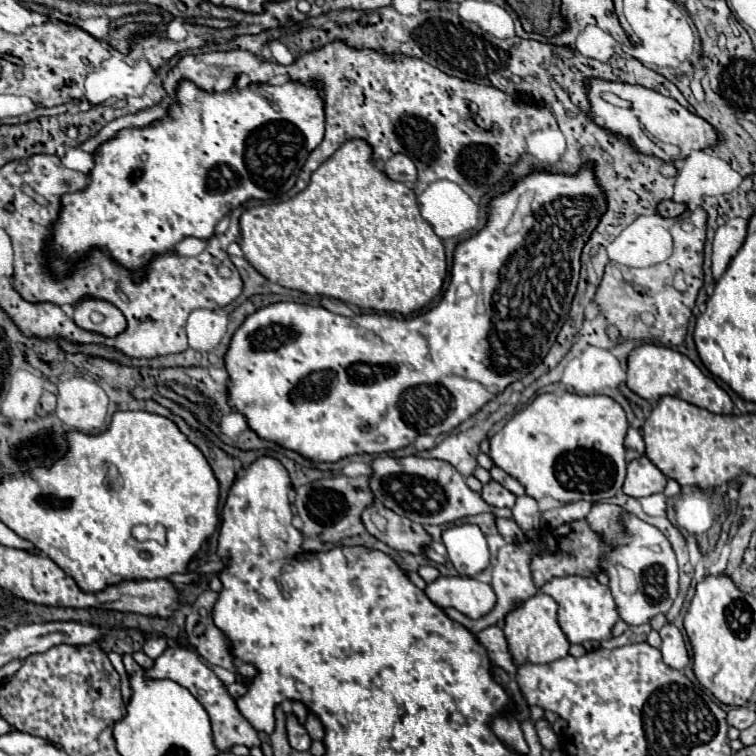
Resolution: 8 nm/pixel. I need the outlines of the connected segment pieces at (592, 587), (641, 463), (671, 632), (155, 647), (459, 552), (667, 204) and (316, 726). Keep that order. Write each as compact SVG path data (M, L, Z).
M557 576L545 582L540 592L548 594L558 604L558 621L569 640L569 644L585 644L591 640L603 642L611 638L611 630L619 620L617 604L611 596L611 590L601 584L597 578L587 576Z
M647 456L633 460L627 464L627 478L623 484L623 492L633 498L645 498L663 492L667 478L661 470L649 462Z
M665 624L661 630L661 654L663 662L675 670L683 670L689 664L689 654L681 632L673 624Z
M159 636L159 638L149 638L147 642L145 642L145 646L143 646L143 652L149 656L149 658L159 658L159 654L163 654L163 650L167 648L167 640L163 638L163 636Z
M475 524L447 528L443 532L443 544L447 548L449 560L461 576L473 578L489 566L491 554L487 548L487 540Z
M663 200L663 202L659 204L659 208L657 208L657 212L663 214L665 218L675 218L675 216L683 214L683 210L685 210L685 204L677 204L677 202L673 202L673 200Z
M309 714L309 716L307 716L305 728L307 728L307 732L309 732L309 736L311 736L313 740L323 740L323 726L321 726L319 718L315 718L315 714Z

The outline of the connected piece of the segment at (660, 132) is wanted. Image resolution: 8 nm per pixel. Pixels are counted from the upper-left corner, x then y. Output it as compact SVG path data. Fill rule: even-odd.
M589 78L585 82L587 90L587 100L589 100L589 112L587 116L603 130L625 138L637 152L655 156L663 162L673 162L677 158L685 158L693 150L703 150L707 146L713 146L717 142L717 134L711 124L707 124L703 118L697 114L689 112L683 108L677 100L667 98L655 90L643 88L643 86L633 86L633 84L621 84L621 82L607 82L599 78ZM603 92L613 92L615 96L631 102L631 108L619 108L613 104L607 104L601 100ZM663 144L673 144L681 152L679 156L669 156L661 146Z

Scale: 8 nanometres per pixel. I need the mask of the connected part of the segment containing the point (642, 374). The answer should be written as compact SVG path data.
M641 344L633 348L627 358L627 388L639 394L649 402L659 402L661 396L677 396L693 406L705 408L713 414L731 414L733 402L729 394L717 386L717 382L705 376L687 356L679 354L677 350L657 346L657 344Z

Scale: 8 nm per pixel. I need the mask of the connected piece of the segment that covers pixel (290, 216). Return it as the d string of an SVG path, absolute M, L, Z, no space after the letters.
M347 140L327 162L323 162L313 174L311 174L311 182L309 186L299 192L297 196L289 198L287 202L279 202L279 204L261 204L261 206L253 206L249 210L243 212L241 216L241 250L247 258L247 262L259 272L263 274L267 280L283 286L283 288L291 288L291 290L299 290L305 294L317 294L317 296L329 296L341 302L351 302L359 308L373 308L377 312L391 312L391 314L415 314L419 310L423 310L439 292L447 274L447 260L445 260L445 248L441 238L433 232L431 224L421 216L419 212L419 204L415 200L415 192L403 184L403 182L395 182L389 180L383 172L379 172L373 162L371 162L371 148L365 140Z

